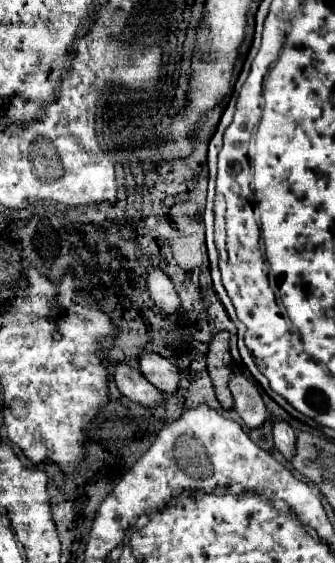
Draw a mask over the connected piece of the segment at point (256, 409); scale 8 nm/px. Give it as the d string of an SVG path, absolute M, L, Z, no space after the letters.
M234 374L230 378L230 390L234 396L234 410L242 416L244 424L248 428L260 428L268 418L268 410L256 384L242 374Z

